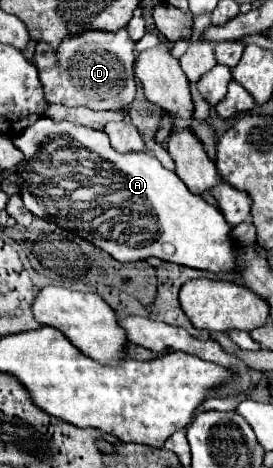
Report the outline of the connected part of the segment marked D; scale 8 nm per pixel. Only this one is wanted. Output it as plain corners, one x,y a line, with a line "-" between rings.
121,28
117,32
85,32
81,36
65,38
59,50
39,42
33,60
39,70
47,102
87,106
91,110
123,110
135,98
133,52
135,42
129,38
127,30

